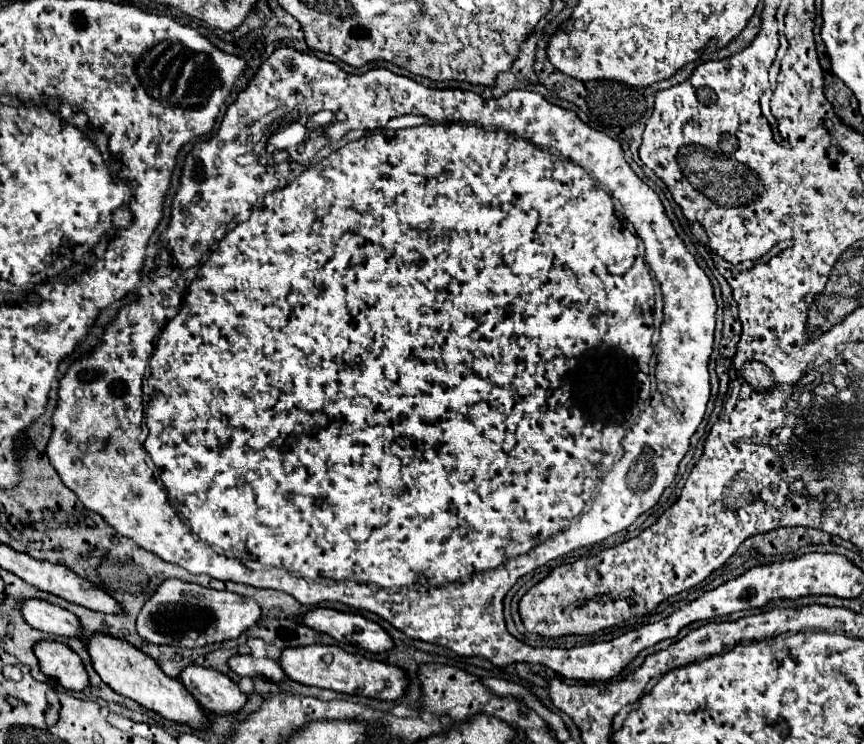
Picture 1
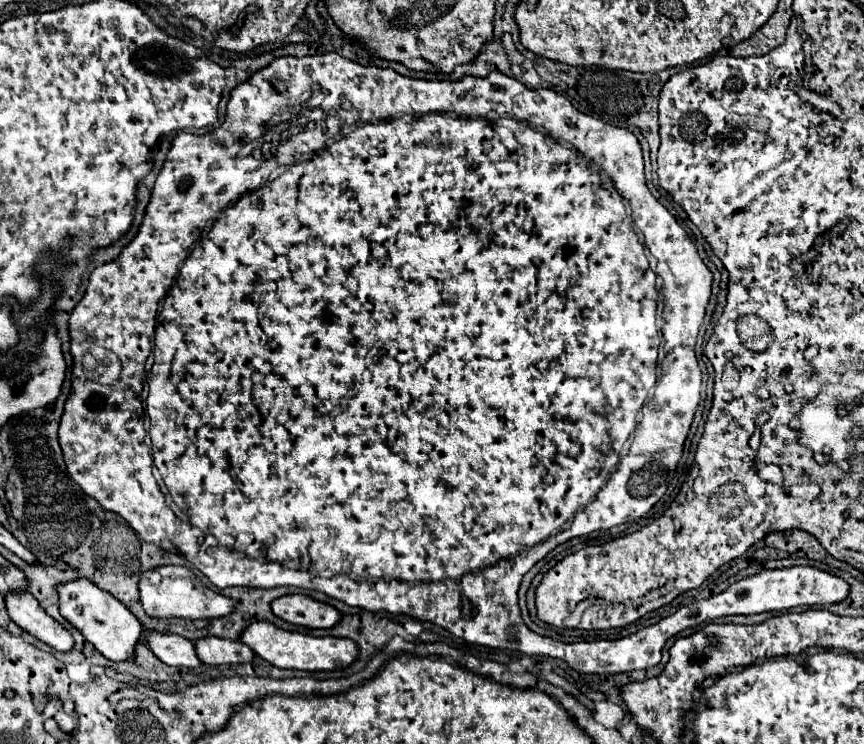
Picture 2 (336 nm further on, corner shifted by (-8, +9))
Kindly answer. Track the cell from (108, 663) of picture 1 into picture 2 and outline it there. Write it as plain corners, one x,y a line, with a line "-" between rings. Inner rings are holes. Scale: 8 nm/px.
74,580
58,584
58,608
60,614
82,632
82,636
94,644
94,648
108,660
134,660
134,646
140,640
142,626
138,618
110,592
98,588
90,580

